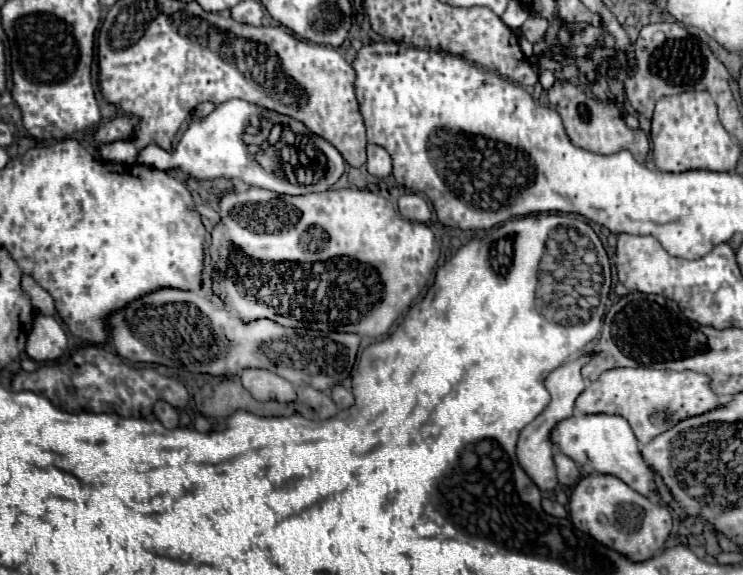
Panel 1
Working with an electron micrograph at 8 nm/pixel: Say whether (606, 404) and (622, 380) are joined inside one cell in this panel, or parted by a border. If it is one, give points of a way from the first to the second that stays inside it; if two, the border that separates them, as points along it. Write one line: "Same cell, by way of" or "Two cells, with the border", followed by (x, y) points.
Same cell, by way of (606, 401)

